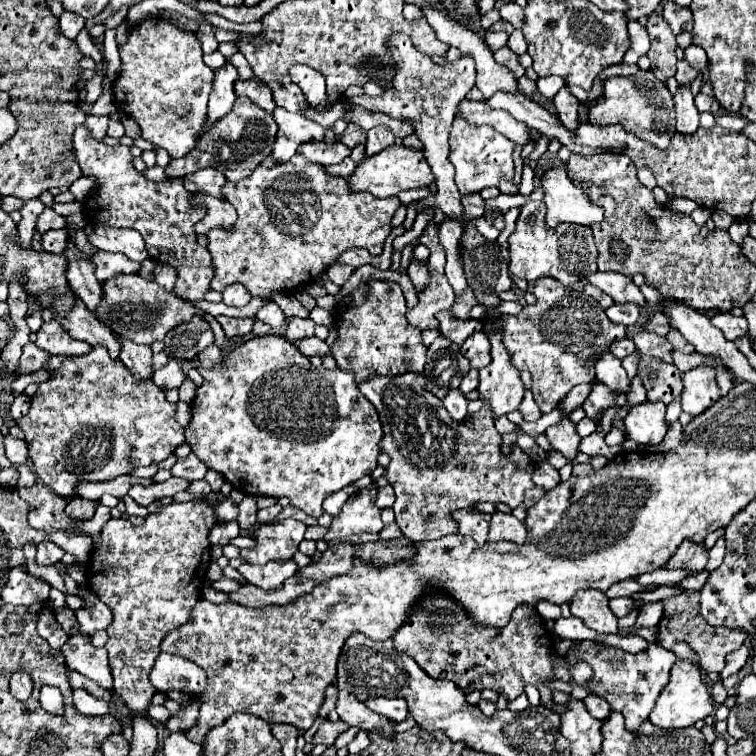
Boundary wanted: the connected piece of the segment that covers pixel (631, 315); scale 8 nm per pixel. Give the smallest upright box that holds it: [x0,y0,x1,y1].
[606,304,640,326]

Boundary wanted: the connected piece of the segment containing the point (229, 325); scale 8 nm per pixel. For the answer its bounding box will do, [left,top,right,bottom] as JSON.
[216,316,254,338]

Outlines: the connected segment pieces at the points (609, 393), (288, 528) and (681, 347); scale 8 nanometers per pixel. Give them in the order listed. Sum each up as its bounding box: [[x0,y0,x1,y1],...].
[[582,382,626,426],[240,520,306,564],[666,330,694,354]]

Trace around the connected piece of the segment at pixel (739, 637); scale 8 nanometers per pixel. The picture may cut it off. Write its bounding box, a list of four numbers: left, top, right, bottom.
[658,590,748,674]

